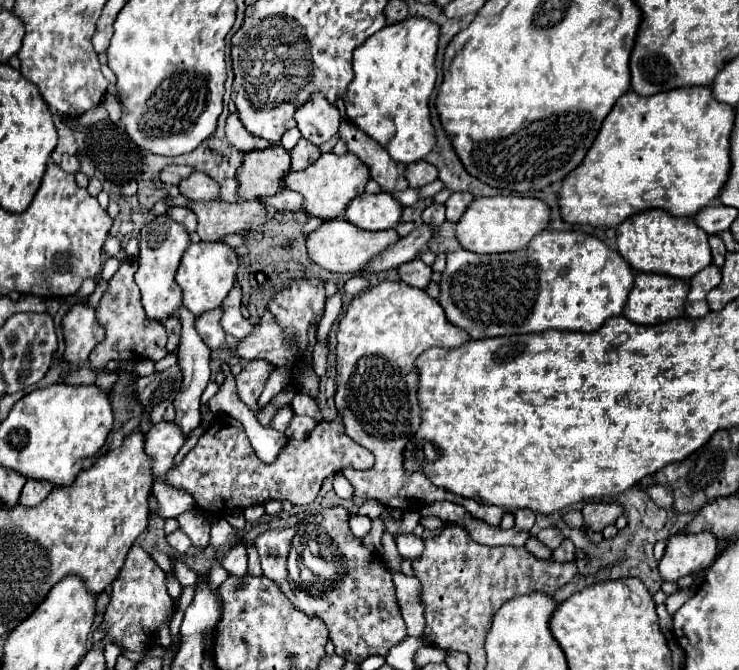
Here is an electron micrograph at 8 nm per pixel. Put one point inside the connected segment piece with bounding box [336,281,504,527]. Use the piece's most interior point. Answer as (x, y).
(384, 331)

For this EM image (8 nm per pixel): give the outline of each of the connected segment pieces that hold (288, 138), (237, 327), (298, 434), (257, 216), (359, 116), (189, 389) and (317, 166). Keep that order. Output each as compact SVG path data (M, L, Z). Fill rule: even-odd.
M294 127L294 129L290 129L290 131L286 131L286 133L284 133L284 137L282 137L282 141L280 141L280 143L282 143L282 147L284 147L286 151L290 151L290 149L300 141L300 137L302 137L302 135L300 135L300 131Z
M234 287L228 297L224 299L222 307L224 307L224 317L222 317L222 327L228 335L236 337L236 339L244 339L252 333L254 323L250 323L250 319L244 319L240 313L240 287Z
M294 417L290 427L286 429L286 437L292 437L292 439L304 439L312 429L316 427L316 421L312 417Z
M192 201L190 209L198 215L198 235L202 241L218 241L228 233L256 231L266 225L268 213L260 201Z
M408 17L400 23L386 25L382 31L366 39L360 47L354 51L354 79L344 95L346 103L346 115L348 121L356 123L368 137L376 139L394 161L400 161L404 165L424 159L436 145L436 129L430 121L430 95L434 91L436 83L436 51L440 41L440 25L436 25L430 19L424 17Z
M184 305L178 311L180 323L182 323L182 337L180 337L180 345L178 345L178 365L182 371L182 385L180 391L174 399L174 407L176 407L176 423L182 427L184 435L188 435L192 429L196 429L202 421L200 417L200 397L210 381L210 361L212 361L212 351L204 345L204 341L200 339L198 331L196 331L196 315L192 315Z
M322 153L320 159L316 163L312 163L310 167L306 167L302 171L286 173L284 185L292 191L298 191L304 197L304 209L310 215L322 217L322 219L336 219L346 211L348 203L354 197L364 193L368 179L370 179L368 165L362 163L360 159L356 159L356 155L352 155L352 153L344 153L344 155Z

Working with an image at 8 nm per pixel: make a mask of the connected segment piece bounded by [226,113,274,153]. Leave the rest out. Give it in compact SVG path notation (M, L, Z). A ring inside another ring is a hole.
M236 113L226 119L226 139L228 139L230 145L234 145L242 153L258 151L258 149L266 149L266 147L272 147L274 145L274 143L268 143L266 139L260 139L260 137L250 135L244 129L244 125L238 121L238 115Z

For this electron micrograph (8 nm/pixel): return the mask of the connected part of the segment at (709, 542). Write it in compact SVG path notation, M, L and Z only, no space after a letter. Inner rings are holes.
M710 531L678 533L668 539L658 571L664 581L678 581L684 575L708 569L716 559L716 537Z

